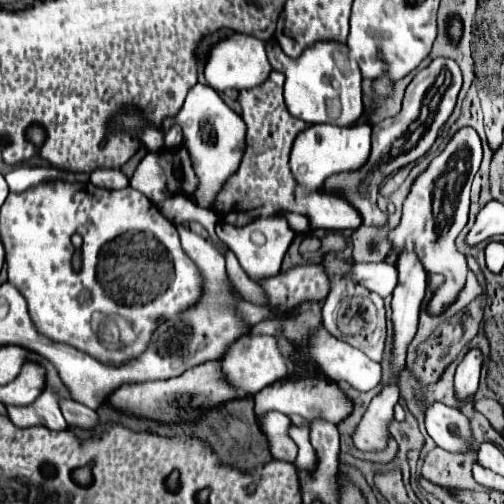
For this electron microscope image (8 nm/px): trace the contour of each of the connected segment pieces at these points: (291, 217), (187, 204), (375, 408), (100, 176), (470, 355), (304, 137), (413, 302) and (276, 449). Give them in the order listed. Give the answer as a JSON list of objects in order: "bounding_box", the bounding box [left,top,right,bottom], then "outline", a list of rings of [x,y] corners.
[{"bounding_box":[285,213,311,234],"outline":[[[285,213],[289,226],[297,232],[297,234],[311,234],[311,228],[309,228],[309,222],[301,216],[301,214]]]},{"bounding_box":[157,192,219,236],"outline":[[[179,192],[179,194],[167,198],[165,202],[157,204],[157,206],[159,206],[159,210],[161,210],[173,224],[187,224],[187,222],[191,222],[191,220],[197,220],[197,222],[201,222],[201,224],[207,228],[207,232],[209,232],[211,236],[213,236],[213,228],[215,228],[215,224],[217,224],[217,220],[219,220],[217,212],[195,206],[195,204],[191,202],[191,198],[189,198],[187,194],[183,194],[183,192]]]},{"bounding_box":[351,386,399,452],"outline":[[[385,386],[367,406],[361,422],[351,434],[353,446],[361,452],[379,452],[387,446],[389,424],[393,420],[393,406],[399,402],[395,386]]]},{"bounding_box":[91,168,129,188],"outline":[[[99,168],[91,172],[91,182],[99,188],[125,188],[129,186],[127,176],[115,168]]]},{"bounding_box":[455,348,483,400],"outline":[[[471,348],[455,372],[455,392],[459,400],[465,400],[469,394],[477,392],[479,374],[481,374],[483,354],[479,348]]]},{"bounding_box":[289,124,371,230],"outline":[[[313,124],[307,130],[299,132],[299,136],[293,142],[289,164],[291,174],[295,174],[295,182],[303,192],[295,196],[301,214],[309,218],[309,222],[315,224],[315,228],[321,230],[355,230],[361,226],[359,212],[341,196],[337,194],[325,194],[323,182],[327,176],[337,172],[351,172],[365,164],[371,152],[371,126],[369,124],[357,124],[351,128],[331,126],[331,124]]]},{"bounding_box":[391,244,427,374],"outline":[[[411,244],[397,256],[397,268],[399,268],[399,284],[393,292],[393,302],[391,302],[393,328],[395,328],[395,350],[393,350],[395,374],[405,366],[405,350],[417,332],[417,318],[419,318],[423,296],[425,296],[425,278],[427,278],[427,274],[423,272],[423,264],[419,264],[419,256],[415,256],[415,250],[411,248]]]},{"bounding_box":[259,412,297,462],"outline":[[[265,412],[259,418],[259,424],[261,424],[261,430],[263,430],[265,438],[267,438],[271,456],[275,460],[293,462],[297,458],[297,446],[287,436],[291,420],[285,414],[281,414],[281,412]]]}]

